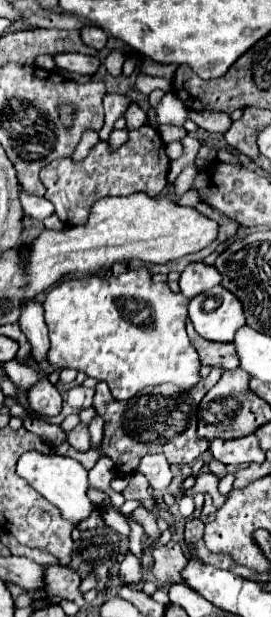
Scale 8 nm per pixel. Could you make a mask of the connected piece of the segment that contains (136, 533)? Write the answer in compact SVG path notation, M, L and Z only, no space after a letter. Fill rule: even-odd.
M130 523L130 551L142 561L142 537L144 537L144 531L138 523Z

